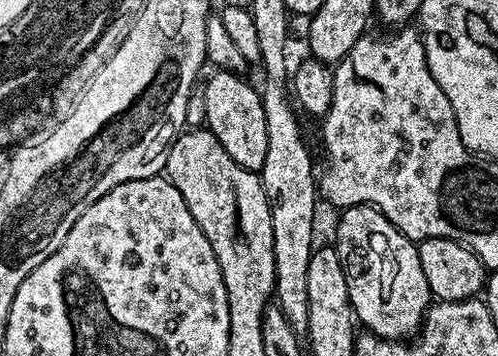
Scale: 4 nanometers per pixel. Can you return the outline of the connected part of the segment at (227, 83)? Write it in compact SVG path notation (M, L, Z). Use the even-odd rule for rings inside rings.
M225 71L215 72L215 77L204 85L207 97L206 125L210 132L216 135L216 139L232 155L232 159L240 167L251 171L261 170L264 163L264 155L268 155L268 127L264 123L264 107L262 106L262 94L257 88L254 89L245 80L245 76Z

